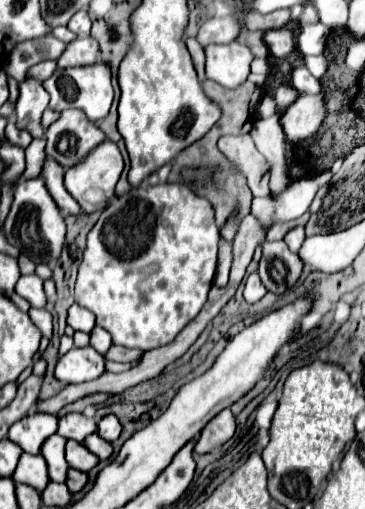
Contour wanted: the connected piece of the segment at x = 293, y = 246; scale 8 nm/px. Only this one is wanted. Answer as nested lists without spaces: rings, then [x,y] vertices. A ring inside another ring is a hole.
[[[296,226],[296,228],[292,228],[286,236],[284,236],[284,242],[288,244],[288,248],[292,250],[292,252],[298,252],[300,250],[300,246],[302,246],[302,242],[304,242],[304,226]]]

